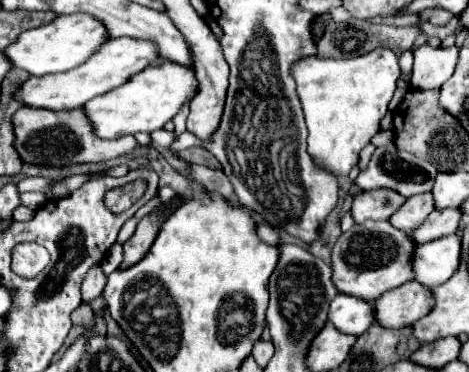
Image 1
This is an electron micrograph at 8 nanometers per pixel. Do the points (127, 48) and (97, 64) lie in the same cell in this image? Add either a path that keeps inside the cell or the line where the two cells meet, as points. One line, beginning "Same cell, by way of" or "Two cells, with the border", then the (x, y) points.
Same cell, by way of (119, 61)

